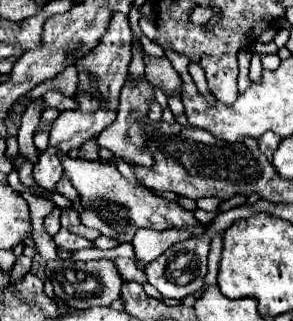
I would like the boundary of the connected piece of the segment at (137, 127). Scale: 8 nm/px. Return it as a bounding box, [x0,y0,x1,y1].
[98,77,156,169]

